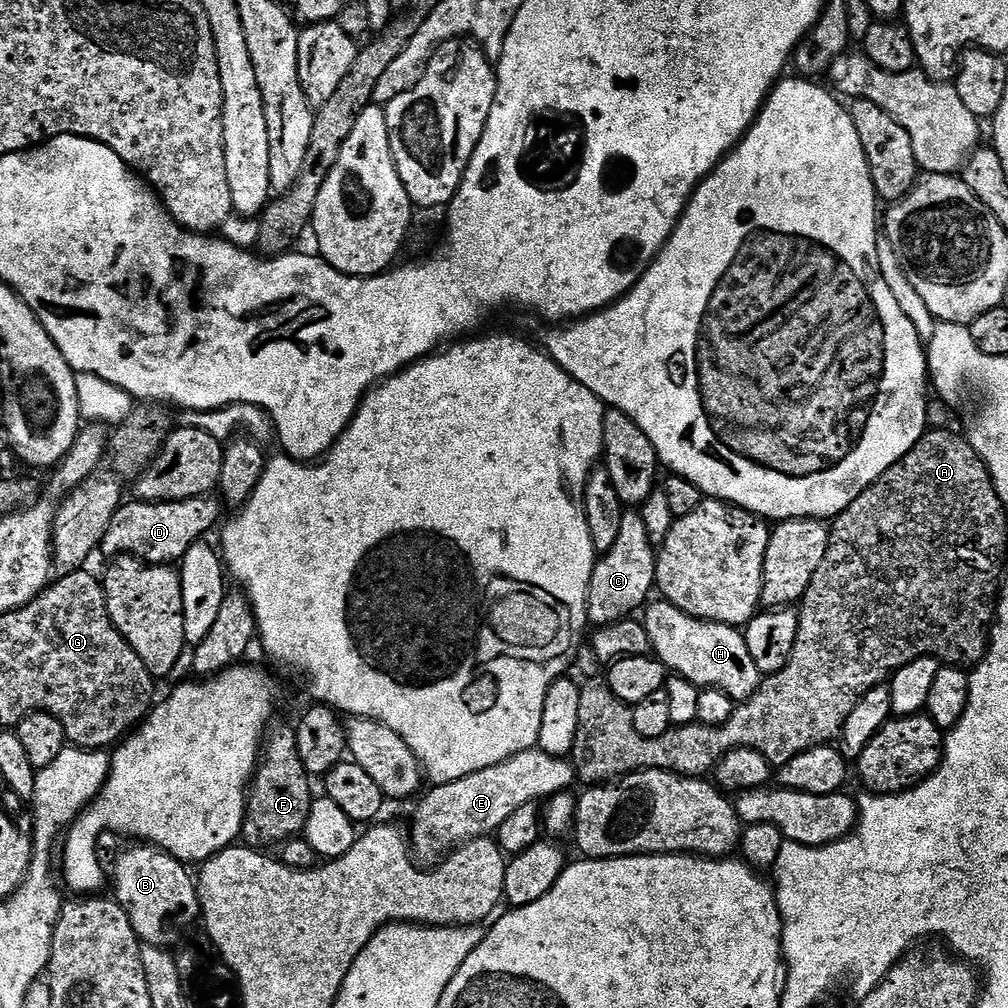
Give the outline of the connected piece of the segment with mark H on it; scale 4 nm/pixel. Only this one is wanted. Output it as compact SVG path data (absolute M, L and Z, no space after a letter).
M652 602L647 605L642 623L652 643L655 659L665 669L671 670L677 677L685 678L700 690L709 686L717 688L733 702L743 702L756 693L762 674L758 666L754 666L754 658L750 658L750 650L740 628L693 620L691 616L677 612L671 604L659 603Z

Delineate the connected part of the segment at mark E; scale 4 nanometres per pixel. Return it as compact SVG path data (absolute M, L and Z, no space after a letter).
M539 750L520 752L517 756L511 756L508 760L498 762L486 770L478 770L466 778L458 778L449 784L435 785L432 793L421 802L412 816L412 840L410 836L410 852L421 865L435 866L445 859L449 854L456 851L462 844L469 844L471 840L488 838L495 834L518 810L518 806L536 804L547 801L560 792L568 792L572 783L577 783L576 770L572 766L571 759L552 757L548 753Z

